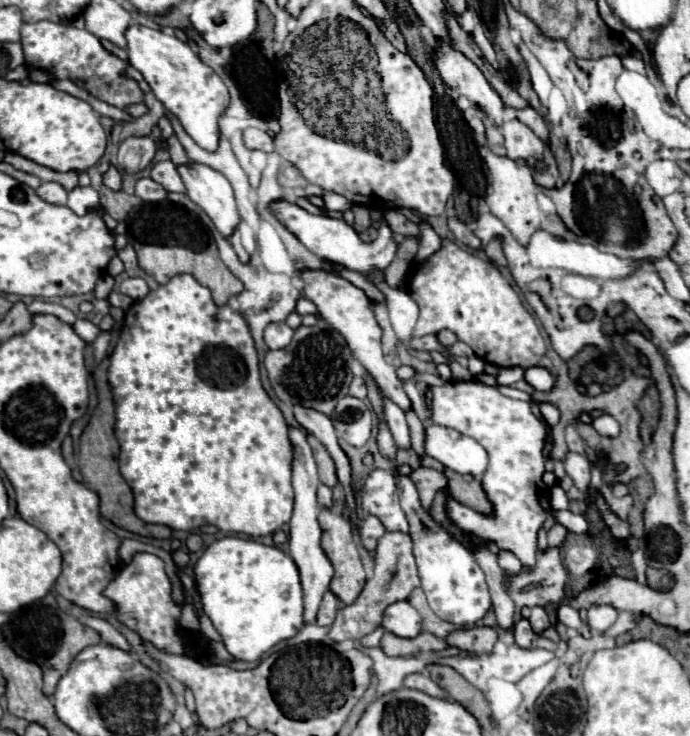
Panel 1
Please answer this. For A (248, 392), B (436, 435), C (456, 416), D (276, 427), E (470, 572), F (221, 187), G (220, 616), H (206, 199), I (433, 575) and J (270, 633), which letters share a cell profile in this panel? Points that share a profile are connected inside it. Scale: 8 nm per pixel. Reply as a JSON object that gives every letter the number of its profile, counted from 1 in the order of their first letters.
{"A":1,"B":2,"C":3,"D":1,"E":4,"F":5,"G":6,"H":5,"I":4,"J":6}

